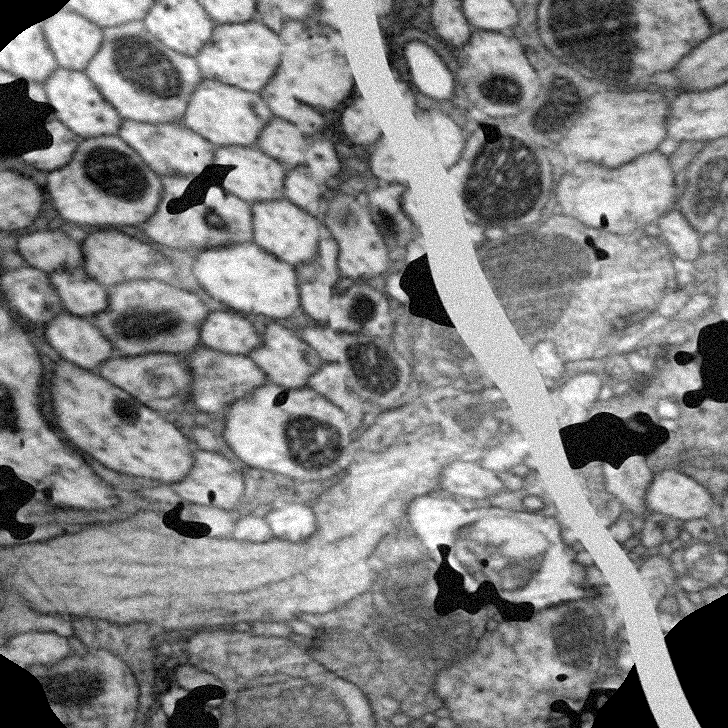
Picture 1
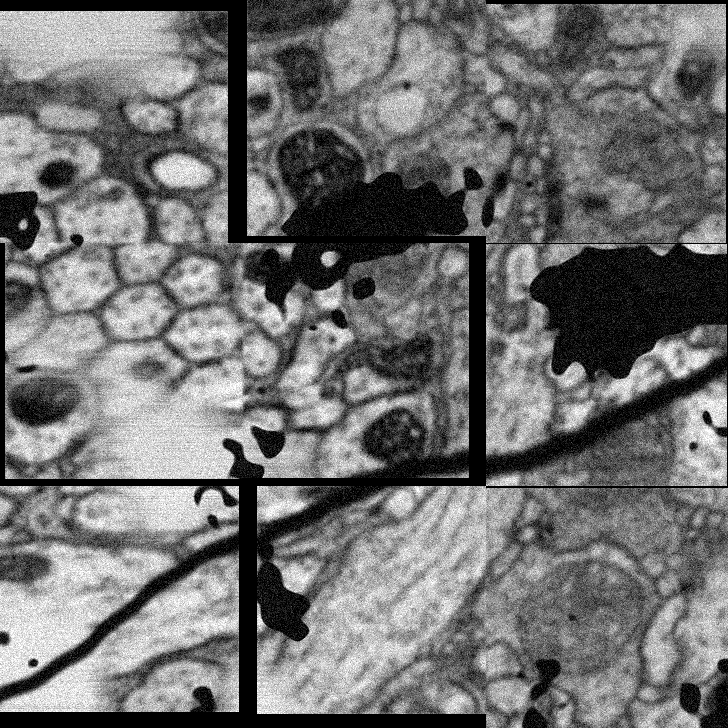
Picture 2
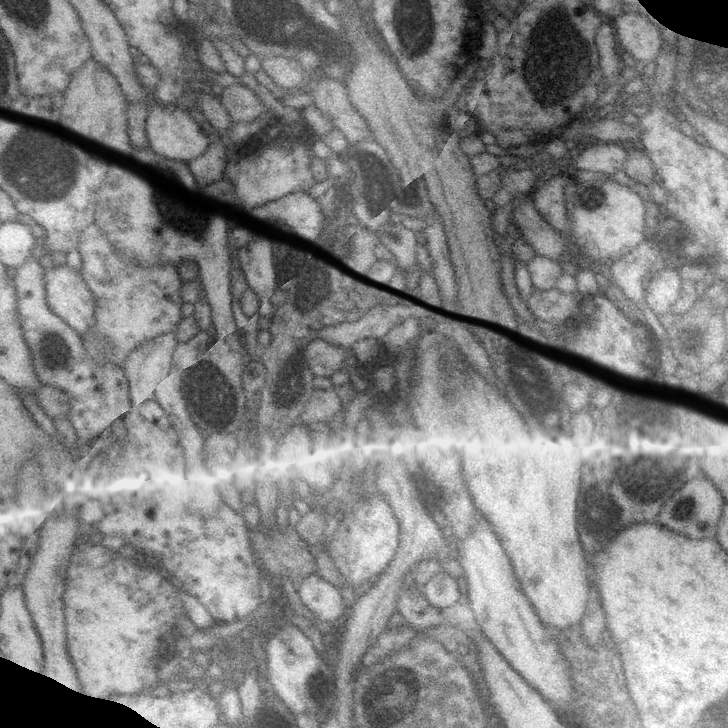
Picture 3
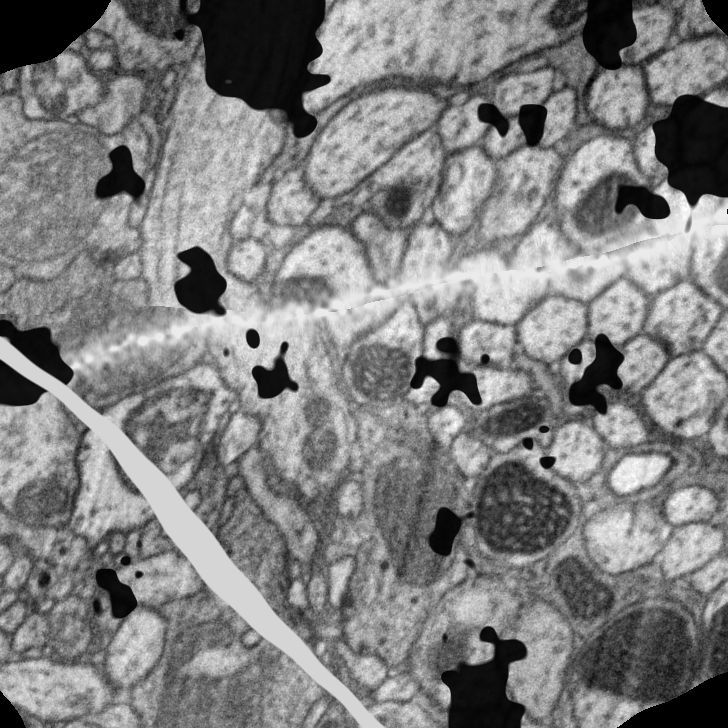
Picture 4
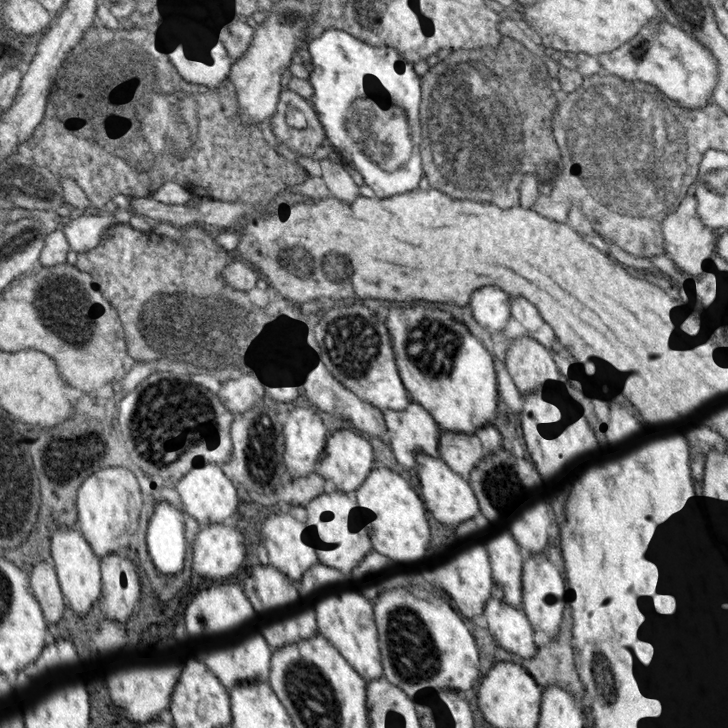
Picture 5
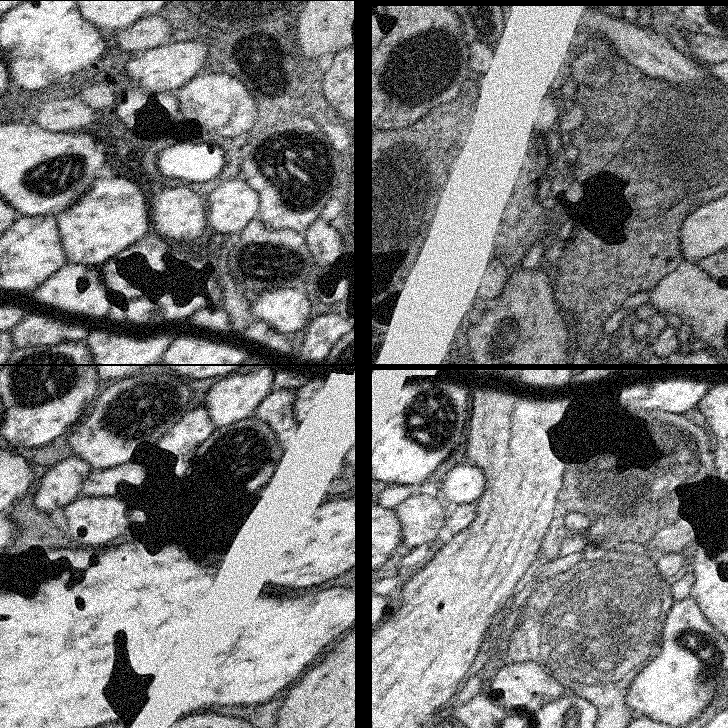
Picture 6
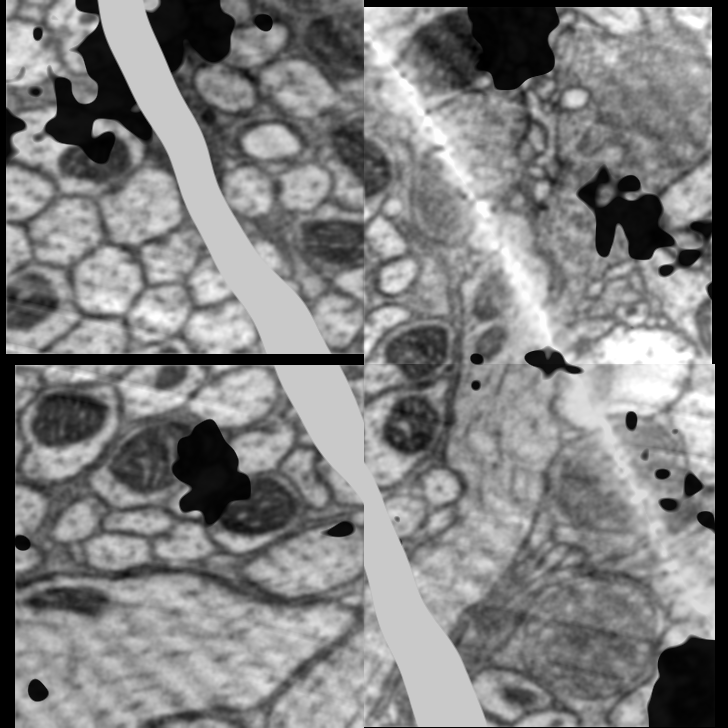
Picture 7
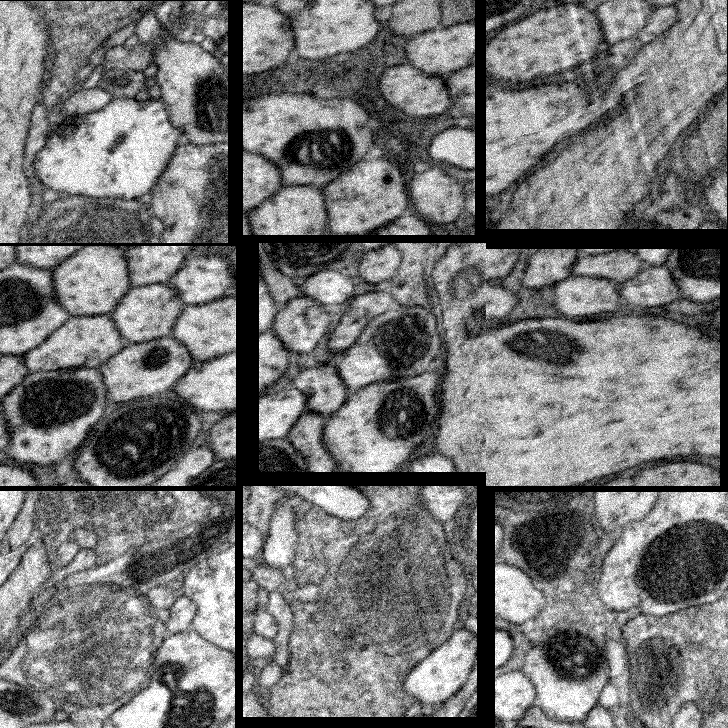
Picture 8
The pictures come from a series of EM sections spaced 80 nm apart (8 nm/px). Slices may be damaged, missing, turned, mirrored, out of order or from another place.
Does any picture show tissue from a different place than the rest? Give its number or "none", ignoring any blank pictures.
3

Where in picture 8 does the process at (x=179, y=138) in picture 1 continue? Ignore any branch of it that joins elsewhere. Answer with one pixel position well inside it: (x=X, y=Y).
(x=87, y=343)

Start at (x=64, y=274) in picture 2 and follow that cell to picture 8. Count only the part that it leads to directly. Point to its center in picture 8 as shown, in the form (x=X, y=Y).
(x=94, y=283)

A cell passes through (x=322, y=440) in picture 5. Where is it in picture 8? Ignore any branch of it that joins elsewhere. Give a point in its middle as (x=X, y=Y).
(x=334, y=287)

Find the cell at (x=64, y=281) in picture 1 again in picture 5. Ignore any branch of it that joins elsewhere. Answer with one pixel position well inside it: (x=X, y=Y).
(x=506, y=562)

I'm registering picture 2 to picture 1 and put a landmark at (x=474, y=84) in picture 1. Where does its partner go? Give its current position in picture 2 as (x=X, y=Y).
(x=212, y=142)

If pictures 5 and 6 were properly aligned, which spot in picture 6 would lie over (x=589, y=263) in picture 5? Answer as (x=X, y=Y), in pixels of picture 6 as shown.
(x=501, y=583)

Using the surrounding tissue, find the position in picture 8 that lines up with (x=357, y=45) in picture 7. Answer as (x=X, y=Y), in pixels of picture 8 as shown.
(x=559, y=550)

